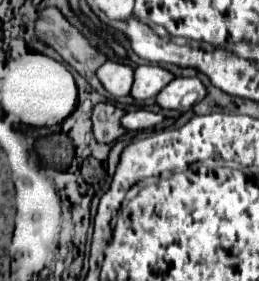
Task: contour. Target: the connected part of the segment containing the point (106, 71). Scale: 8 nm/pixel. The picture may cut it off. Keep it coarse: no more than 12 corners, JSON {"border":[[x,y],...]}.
{"border":[[107,62],[97,70],[111,96],[127,96],[133,68]]}

